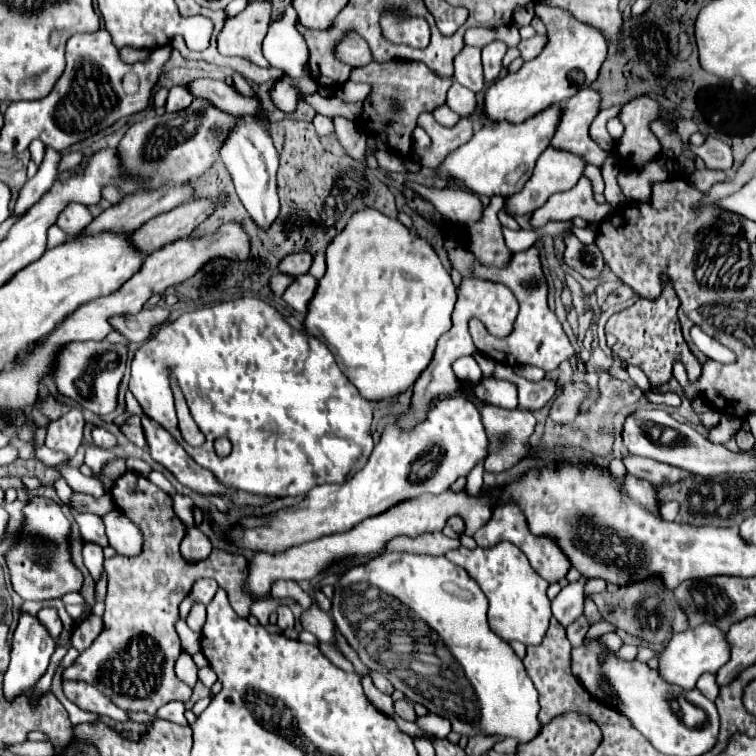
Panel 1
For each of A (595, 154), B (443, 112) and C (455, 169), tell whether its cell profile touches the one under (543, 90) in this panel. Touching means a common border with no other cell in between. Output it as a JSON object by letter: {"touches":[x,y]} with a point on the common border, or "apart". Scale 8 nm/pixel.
{"A":{"touches":[572,96]},"B":"apart","C":{"touches":[526,118]}}

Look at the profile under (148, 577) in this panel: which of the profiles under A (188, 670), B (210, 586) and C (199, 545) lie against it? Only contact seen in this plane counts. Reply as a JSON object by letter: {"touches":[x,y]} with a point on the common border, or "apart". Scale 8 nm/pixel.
{"A":{"touches":[177,675]},"B":{"touches":[191,589]},"C":{"touches":[190,559]}}

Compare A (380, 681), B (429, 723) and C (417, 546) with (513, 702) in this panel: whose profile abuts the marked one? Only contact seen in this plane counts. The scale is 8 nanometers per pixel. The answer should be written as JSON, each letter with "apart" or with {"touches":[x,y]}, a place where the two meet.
{"A":{"touches":[385,677]},"B":{"touches":[443,717]},"C":{"touches":[415,552]}}

